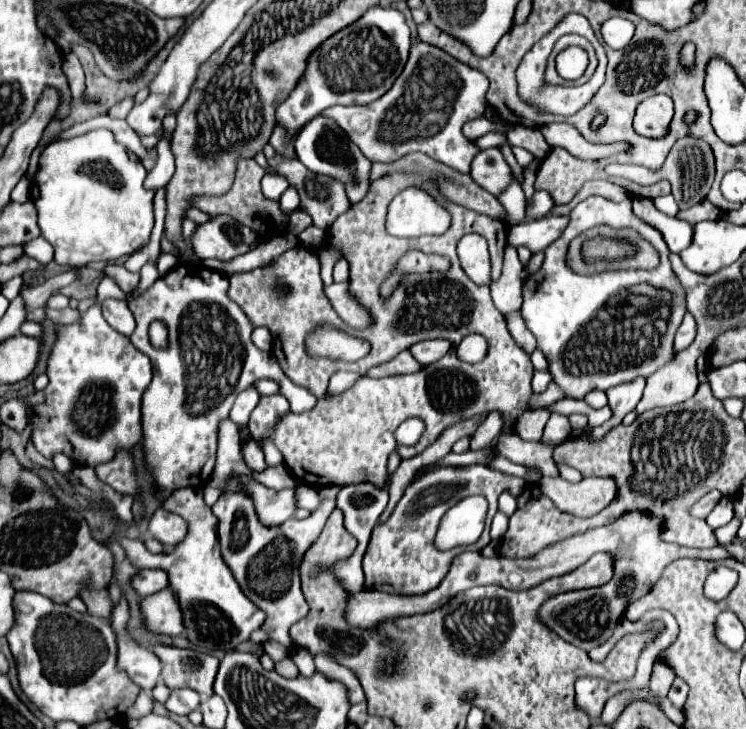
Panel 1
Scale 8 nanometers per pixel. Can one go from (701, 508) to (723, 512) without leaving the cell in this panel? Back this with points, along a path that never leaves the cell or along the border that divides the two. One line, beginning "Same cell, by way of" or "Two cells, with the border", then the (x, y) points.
Two cells, with the border (705, 519), (713, 511), (713, 508), (716, 507), (716, 505), (723, 497)

